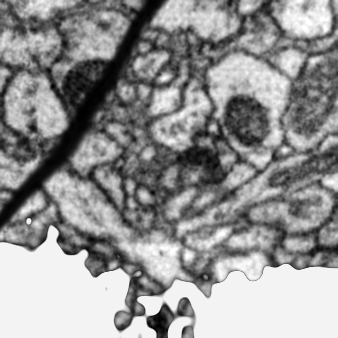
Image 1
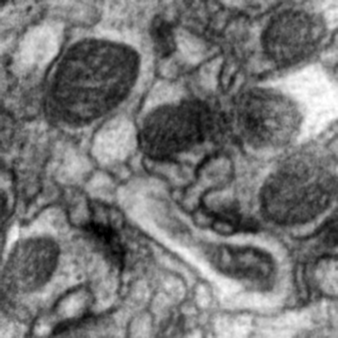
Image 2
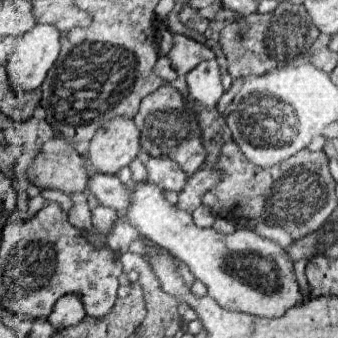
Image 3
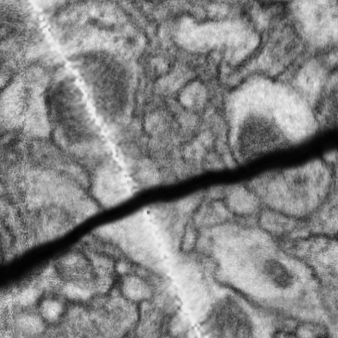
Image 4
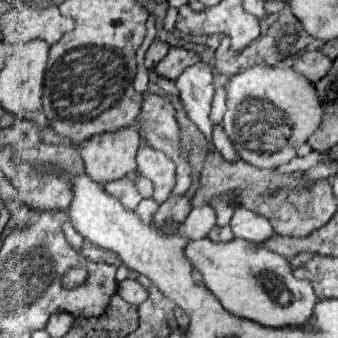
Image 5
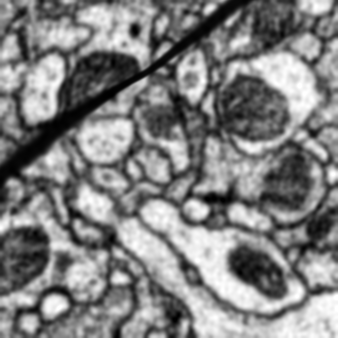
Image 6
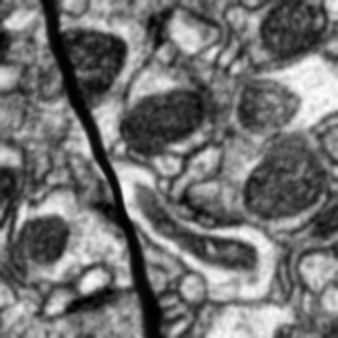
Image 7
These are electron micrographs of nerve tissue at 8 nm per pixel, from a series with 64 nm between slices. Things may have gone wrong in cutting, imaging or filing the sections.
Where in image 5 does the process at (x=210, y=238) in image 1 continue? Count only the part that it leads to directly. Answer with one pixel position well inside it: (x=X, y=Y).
(x=220, y=234)

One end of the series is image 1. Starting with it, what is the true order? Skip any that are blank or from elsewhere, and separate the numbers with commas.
1, 4, 5, 6, 3, 2, 7

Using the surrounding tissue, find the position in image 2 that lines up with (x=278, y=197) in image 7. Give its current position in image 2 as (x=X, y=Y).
(x=292, y=203)

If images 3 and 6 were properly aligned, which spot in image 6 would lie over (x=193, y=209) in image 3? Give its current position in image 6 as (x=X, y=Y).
(x=187, y=199)

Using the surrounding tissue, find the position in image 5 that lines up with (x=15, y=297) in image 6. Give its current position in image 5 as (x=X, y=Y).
(x=25, y=312)

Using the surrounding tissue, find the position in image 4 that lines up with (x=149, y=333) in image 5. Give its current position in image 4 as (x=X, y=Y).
(x=149, y=330)

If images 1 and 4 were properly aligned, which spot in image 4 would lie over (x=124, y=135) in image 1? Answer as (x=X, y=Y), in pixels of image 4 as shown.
(x=148, y=167)

